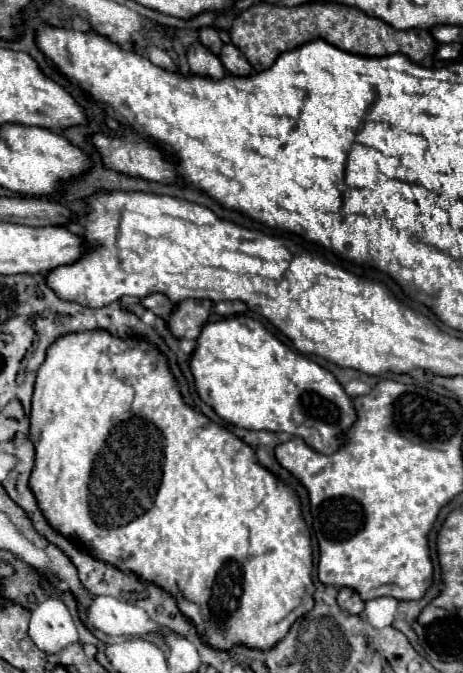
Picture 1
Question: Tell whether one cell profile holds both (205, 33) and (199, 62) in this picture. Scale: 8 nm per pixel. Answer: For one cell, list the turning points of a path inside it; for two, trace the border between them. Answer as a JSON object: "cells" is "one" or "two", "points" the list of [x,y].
{"cells":"two","points":[[199,41],[204,46],[206,46],[206,48],[208,48],[208,50],[210,50],[212,54],[219,56]]}

